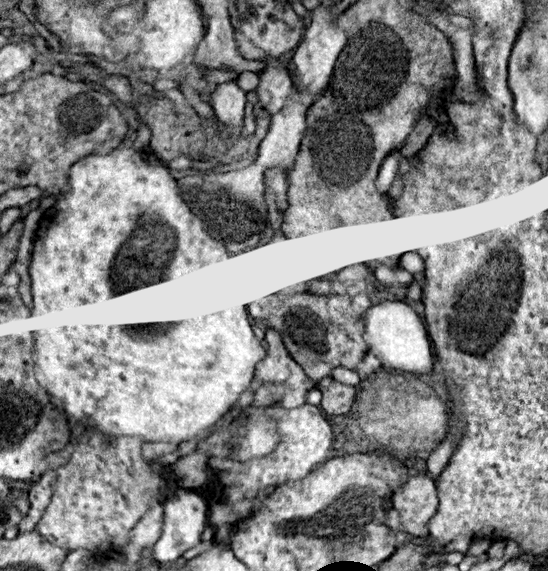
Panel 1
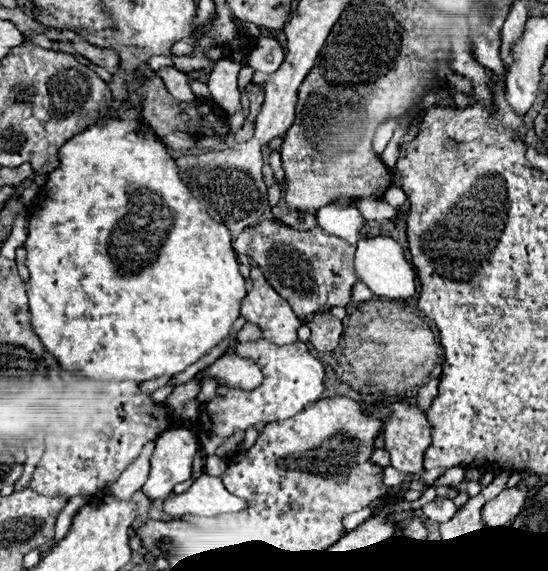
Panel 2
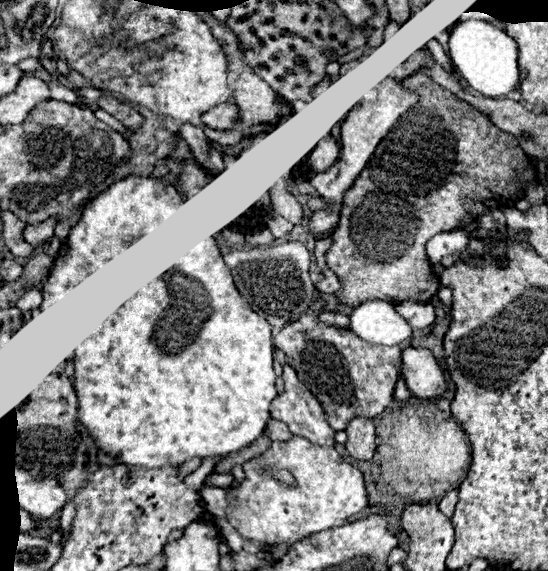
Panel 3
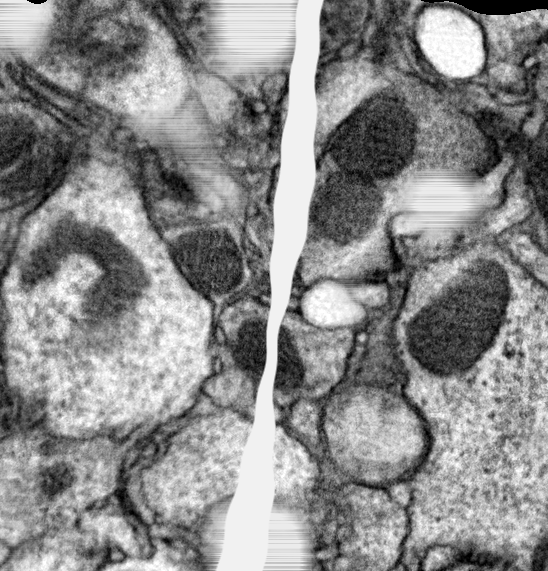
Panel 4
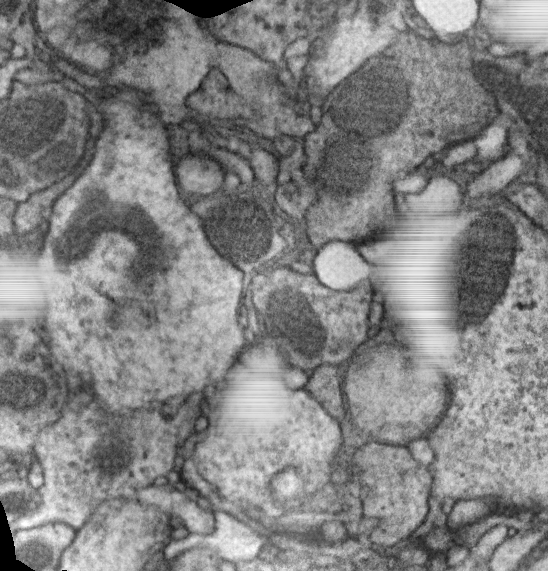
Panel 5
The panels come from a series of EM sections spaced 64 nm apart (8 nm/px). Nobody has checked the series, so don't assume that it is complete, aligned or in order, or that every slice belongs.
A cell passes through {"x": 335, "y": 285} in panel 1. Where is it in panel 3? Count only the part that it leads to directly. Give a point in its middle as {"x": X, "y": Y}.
{"x": 340, "y": 320}

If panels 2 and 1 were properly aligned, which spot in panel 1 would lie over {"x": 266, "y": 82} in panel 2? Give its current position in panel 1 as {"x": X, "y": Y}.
{"x": 272, "y": 107}

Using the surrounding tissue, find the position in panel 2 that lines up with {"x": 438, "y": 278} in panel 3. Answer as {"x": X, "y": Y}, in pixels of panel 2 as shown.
{"x": 390, "y": 168}

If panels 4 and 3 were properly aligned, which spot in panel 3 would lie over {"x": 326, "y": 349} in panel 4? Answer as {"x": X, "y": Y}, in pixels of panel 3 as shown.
{"x": 376, "y": 367}

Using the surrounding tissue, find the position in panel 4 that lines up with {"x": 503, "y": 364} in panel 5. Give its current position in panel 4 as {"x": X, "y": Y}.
{"x": 487, "y": 412}

